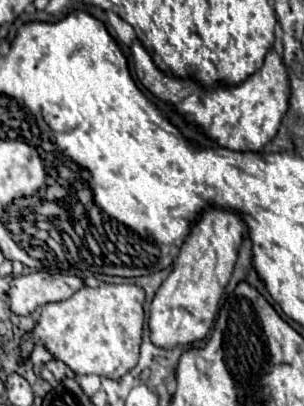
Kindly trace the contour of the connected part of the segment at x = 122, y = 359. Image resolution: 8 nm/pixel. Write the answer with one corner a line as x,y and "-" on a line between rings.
102,284
98,288
80,288
62,302
42,306
36,328
24,336
24,358
34,344
46,346
54,358
68,364
76,374
98,374
120,378
136,366
144,324
144,290
134,284

